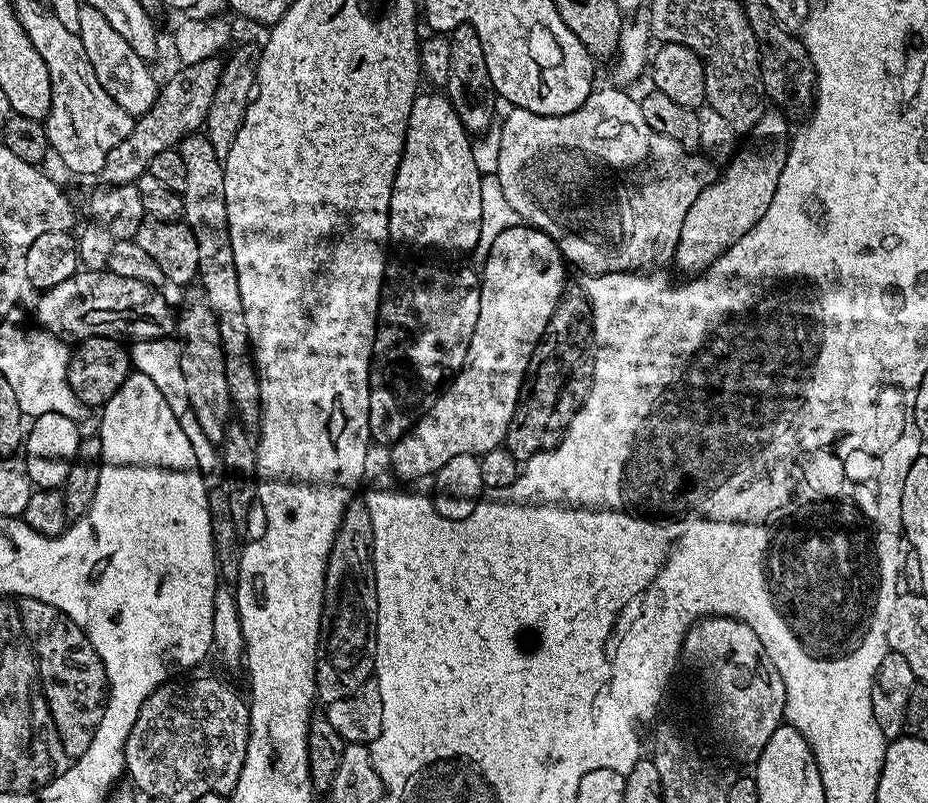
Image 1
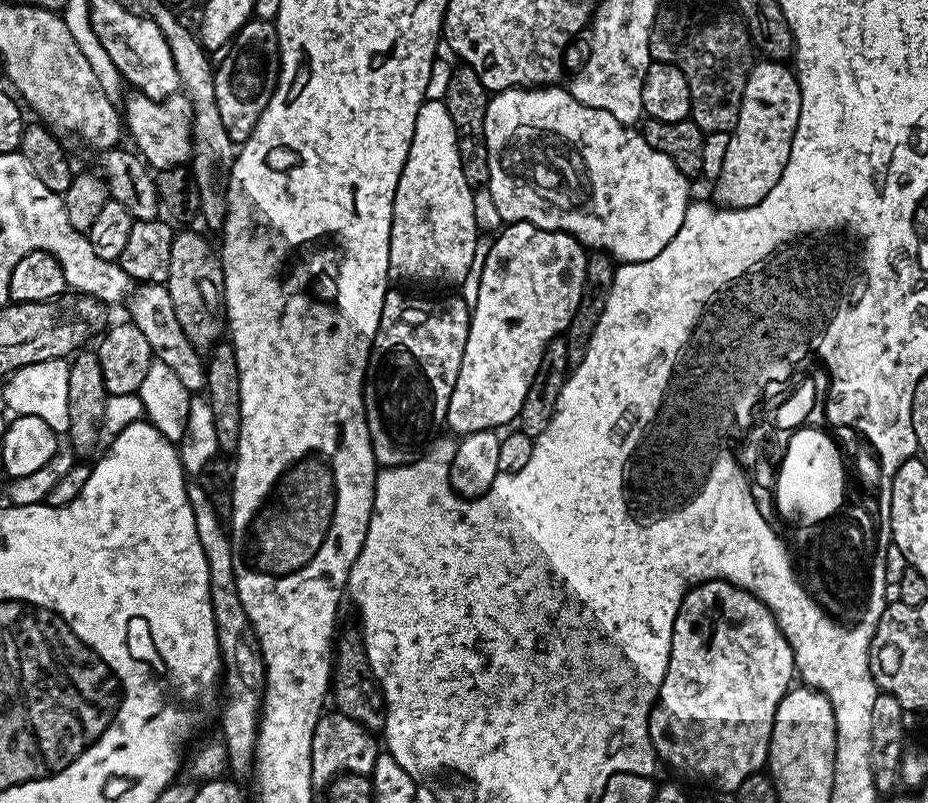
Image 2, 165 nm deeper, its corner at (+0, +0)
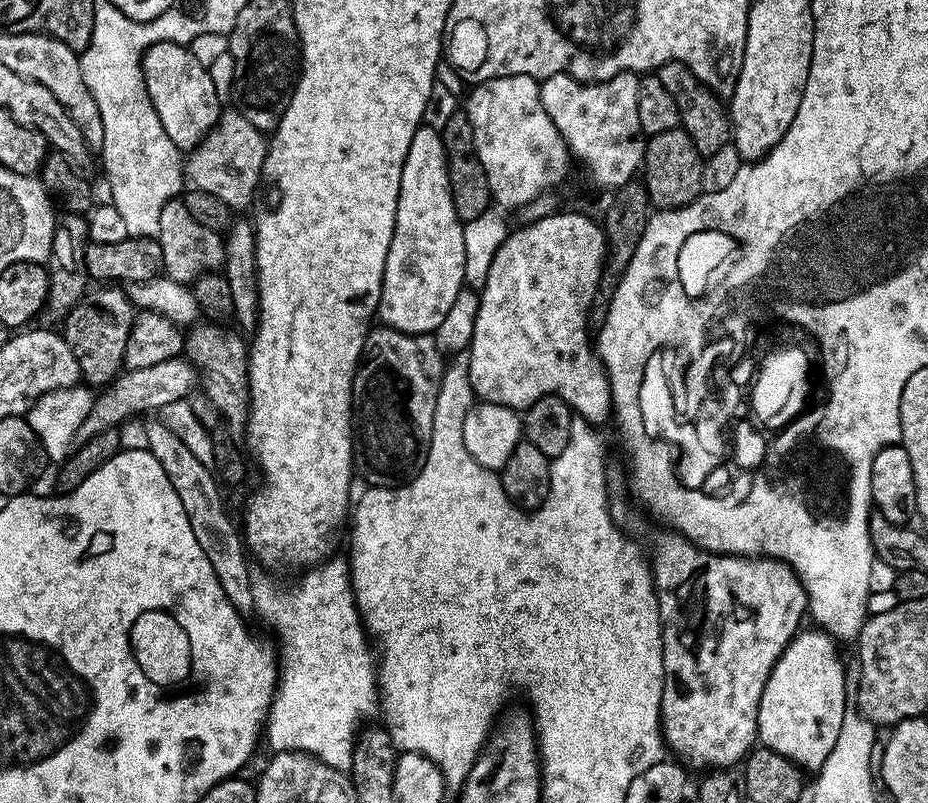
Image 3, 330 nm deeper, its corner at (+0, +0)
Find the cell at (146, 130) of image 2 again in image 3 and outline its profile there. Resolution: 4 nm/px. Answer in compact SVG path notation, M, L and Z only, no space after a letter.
M224 110L220 113L220 120L215 128L205 136L201 144L191 149L186 156L186 180L192 188L206 190L206 194L214 194L214 198L222 198L229 209L244 208L252 200L252 195L257 195L258 189L262 184L264 175L264 163L268 153L268 140L265 133L260 132L242 114L235 110Z

